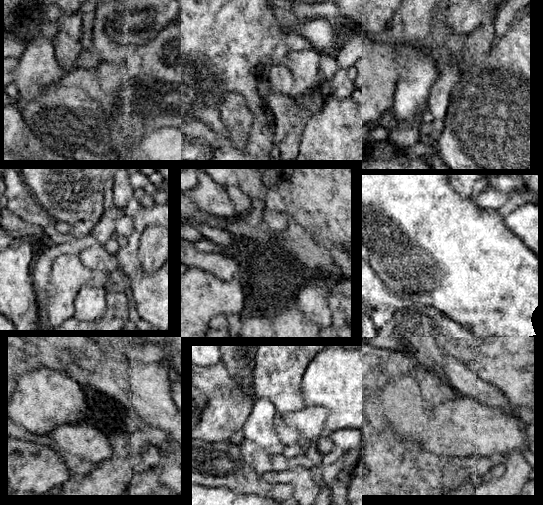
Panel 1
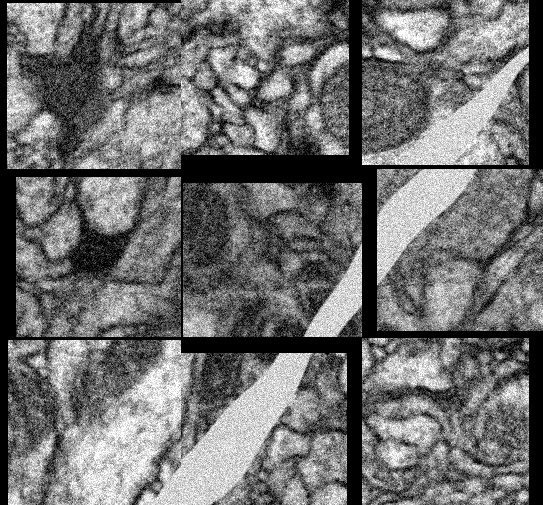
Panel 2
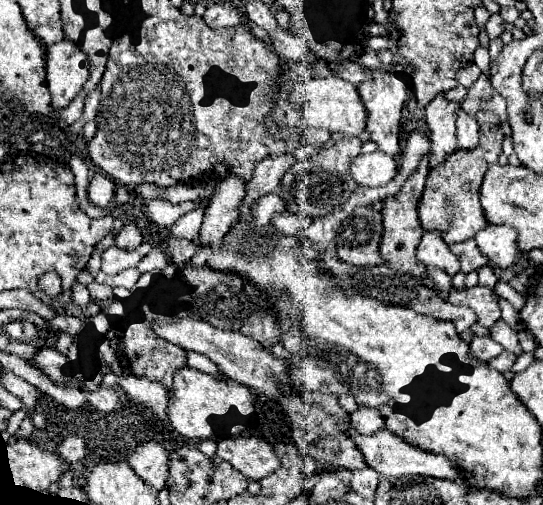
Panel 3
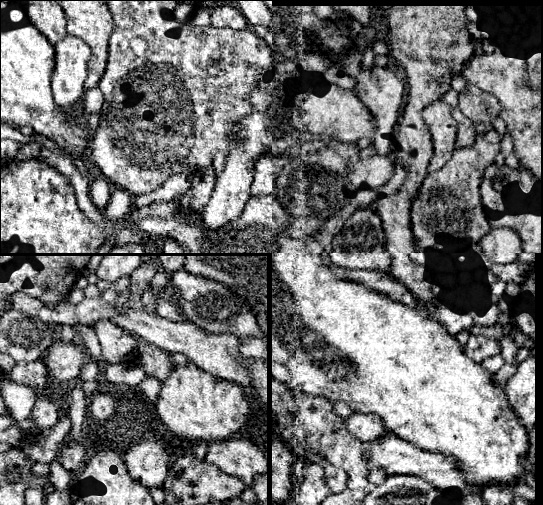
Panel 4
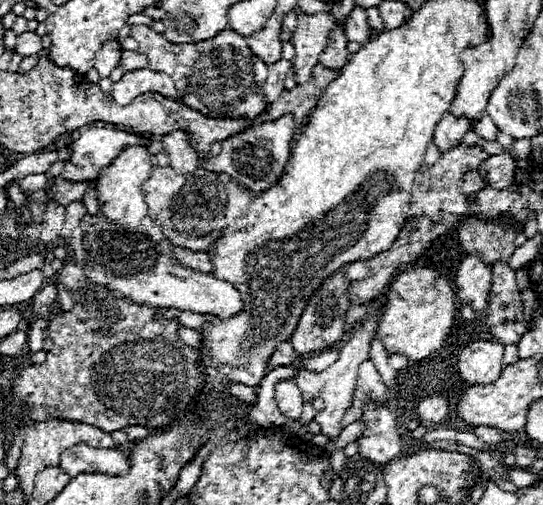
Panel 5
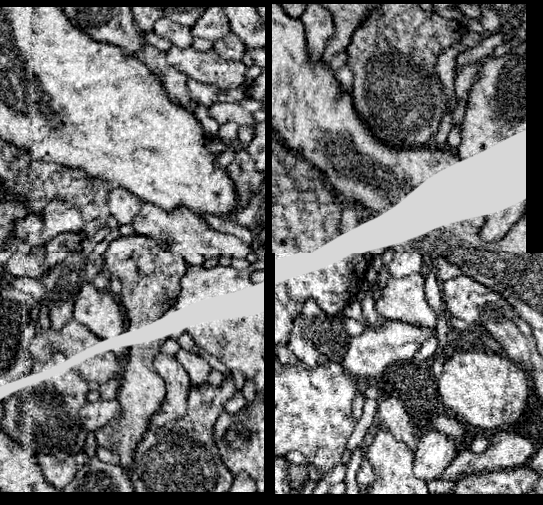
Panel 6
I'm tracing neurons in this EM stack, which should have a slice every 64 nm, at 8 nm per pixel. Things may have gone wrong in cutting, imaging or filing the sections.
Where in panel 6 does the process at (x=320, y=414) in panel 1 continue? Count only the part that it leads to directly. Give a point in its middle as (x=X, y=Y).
(x=247, y=23)

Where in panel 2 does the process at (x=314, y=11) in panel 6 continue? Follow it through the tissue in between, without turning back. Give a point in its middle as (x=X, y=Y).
(x=421, y=30)

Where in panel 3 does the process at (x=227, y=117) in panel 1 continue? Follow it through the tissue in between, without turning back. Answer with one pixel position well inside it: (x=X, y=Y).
(x=52, y=284)

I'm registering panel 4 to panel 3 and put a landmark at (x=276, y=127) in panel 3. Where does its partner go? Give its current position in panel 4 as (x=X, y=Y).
(x=273, y=132)

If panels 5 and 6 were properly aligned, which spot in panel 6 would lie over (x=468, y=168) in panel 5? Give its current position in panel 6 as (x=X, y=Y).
(x=72, y=216)

